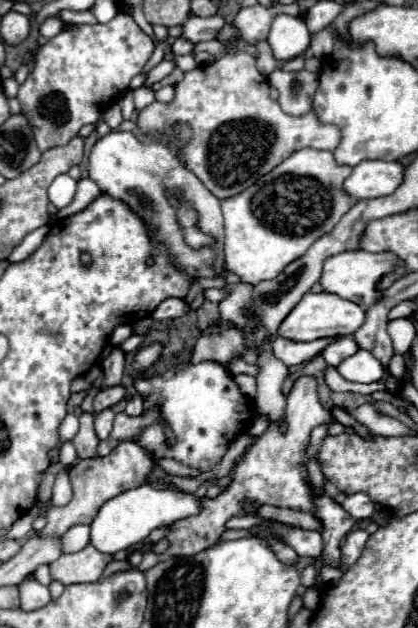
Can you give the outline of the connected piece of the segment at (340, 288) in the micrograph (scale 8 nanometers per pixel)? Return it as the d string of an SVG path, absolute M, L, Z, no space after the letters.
M363 249L339 253L325 261L319 283L323 285L323 291L337 293L339 297L349 299L349 301L361 305L363 309L367 309L383 297L383 291L379 291L379 287L377 287L379 279L383 279L383 275L387 275L387 271L395 271L397 265L399 265L399 257L395 257L391 253L369 253Z

